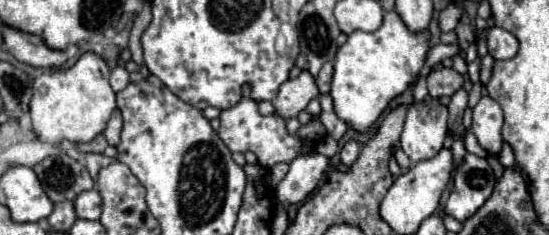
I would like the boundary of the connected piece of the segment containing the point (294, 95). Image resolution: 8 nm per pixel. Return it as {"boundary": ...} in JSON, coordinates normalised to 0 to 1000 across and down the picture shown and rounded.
{"boundary":[[[552,294],[545,311],[545,328],[526,336],[512,362],[505,413],[497,421],[497,447],[515,506],[526,506],[526,498],[541,489],[545,472],[552,472],[559,455],[559,438],[574,413],[581,413],[577,345],[559,294]]]}

